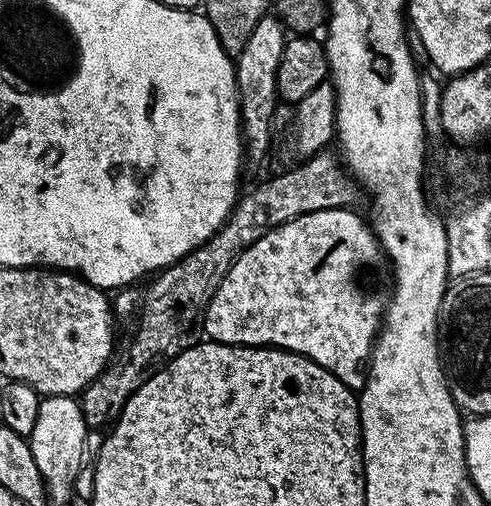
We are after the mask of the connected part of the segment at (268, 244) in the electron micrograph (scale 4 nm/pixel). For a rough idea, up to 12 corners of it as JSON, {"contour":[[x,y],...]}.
{"contour":[[336,207],[259,237],[205,310],[215,343],[306,355],[353,392],[391,283]]}

